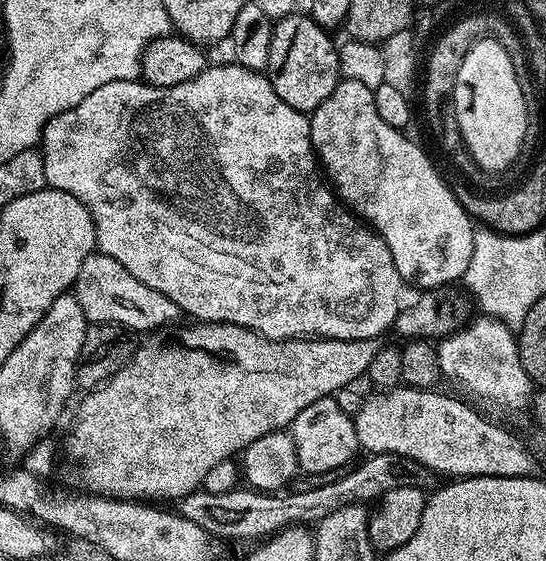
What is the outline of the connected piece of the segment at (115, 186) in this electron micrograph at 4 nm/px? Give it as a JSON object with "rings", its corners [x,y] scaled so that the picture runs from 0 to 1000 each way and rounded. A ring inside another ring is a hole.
{"rings":[[[427,109],[379,116],[370,128],[352,144],[337,144],[330,152],[313,155],[277,155],[253,141],[229,141],[227,144],[198,144],[198,152],[183,152],[183,159],[168,159],[147,187],[139,187],[130,198],[110,201],[88,216],[88,223],[77,234],[73,246],[73,271],[77,280],[79,316],[84,333],[99,333],[104,340],[132,344],[139,358],[147,358],[161,373],[161,380],[172,396],[172,430],[178,446],[189,455],[205,458],[205,465],[220,465],[249,501],[264,501],[271,515],[286,515],[286,522],[300,522],[308,537],[326,545],[335,563],[350,561],[350,570],[372,576],[423,576],[473,597],[493,604],[559,604],[581,601],[586,604],[667,604],[700,601],[709,588],[720,585],[722,572],[733,553],[729,540],[729,512],[733,499],[729,481],[718,465],[718,451],[711,437],[661,390],[650,387],[621,357],[614,342],[603,332],[593,330],[592,314],[586,310],[586,292],[575,275],[575,260],[568,250],[568,214],[562,200],[535,194],[527,180],[518,180],[498,159],[493,139],[485,132],[447,123]],[[337,383],[344,390],[344,412],[359,415],[359,426],[370,430],[392,430],[410,433],[410,444],[418,437],[418,447],[429,447],[429,458],[421,462],[429,469],[451,469],[451,487],[469,487],[469,501],[476,487],[495,490],[487,504],[432,504],[447,512],[440,522],[399,522],[399,515],[366,512],[355,519],[355,490],[344,490],[341,476],[326,476],[326,465],[311,465],[308,440],[297,440],[300,415],[311,433],[311,398],[322,422],[337,422],[330,408],[337,412]],[[366,408],[381,408],[381,419],[374,419]]]}

